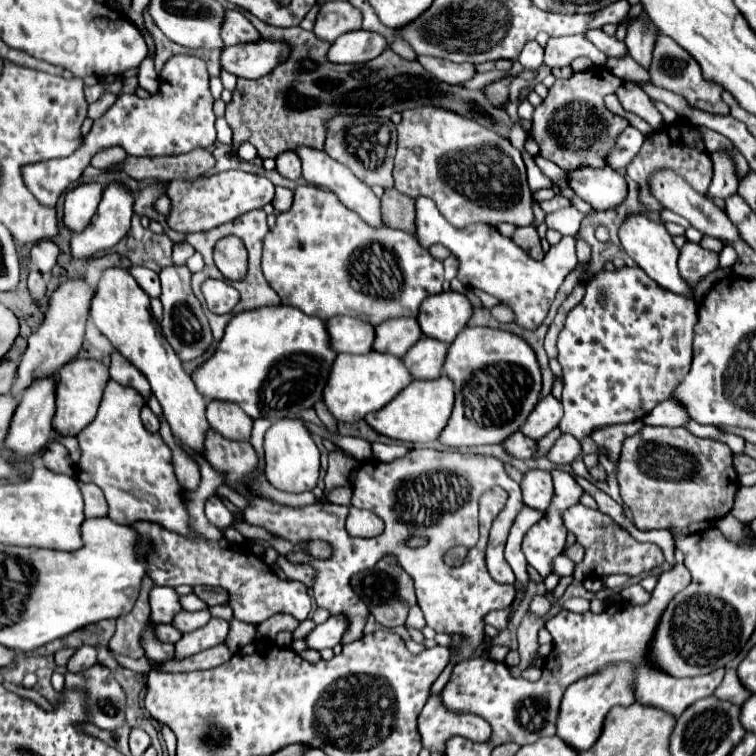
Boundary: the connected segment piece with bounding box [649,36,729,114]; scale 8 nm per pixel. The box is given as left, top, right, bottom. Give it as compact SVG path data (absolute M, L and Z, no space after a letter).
M661 36L655 44L653 64L651 64L649 74L651 74L651 82L655 86L661 86L661 88L667 88L667 90L673 90L673 92L685 96L689 100L689 104L693 104L695 108L703 108L705 112L711 112L711 114L729 114L727 104L721 100L723 86L717 82L713 84L711 80L705 80L703 72L699 70L697 60L685 48L681 48L677 42L673 42L667 36Z

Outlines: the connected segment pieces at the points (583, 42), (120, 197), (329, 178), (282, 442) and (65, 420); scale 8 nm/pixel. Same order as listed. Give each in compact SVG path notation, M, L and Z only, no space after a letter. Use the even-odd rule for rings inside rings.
M585 34L549 38L545 46L545 64L549 68L565 68L579 56L589 56L593 64L599 64L599 66L603 66L607 60L607 56L603 56L603 52L599 52L595 44L587 40Z
M109 184L103 190L101 204L99 204L91 224L83 232L73 234L71 244L69 244L71 246L71 256L73 258L91 258L97 252L113 248L123 236L127 236L127 232L131 228L131 216L133 216L133 194L121 184Z
M299 146L295 152L297 152L297 156L303 162L303 176L305 176L307 182L311 182L315 186L325 186L331 192L335 192L337 198L347 208L359 212L359 216L363 216L363 220L367 220L372 227L378 228L384 225L381 217L380 199L371 192L369 186L359 182L343 164L335 164L335 160L331 160L323 150L313 150L313 148L307 148L307 146Z
M281 418L265 432L265 474L271 486L283 492L305 492L317 486L319 450L299 418Z
M75 358L59 370L59 384L55 390L57 412L53 418L53 430L59 436L77 436L95 418L107 380L109 380L107 366L89 358Z

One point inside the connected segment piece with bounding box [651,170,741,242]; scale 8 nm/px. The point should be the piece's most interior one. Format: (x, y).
(674, 193)

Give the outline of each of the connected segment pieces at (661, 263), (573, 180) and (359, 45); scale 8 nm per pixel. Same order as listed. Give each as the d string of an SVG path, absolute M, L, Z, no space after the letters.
M631 216L621 226L619 238L621 238L621 244L623 244L625 252L635 260L635 264L639 268L643 268L645 274L651 276L661 288L671 290L675 294L681 294L685 298L693 296L693 286L679 274L679 268L677 268L679 250L673 244L671 236L667 234L667 230L665 230L665 226L661 222L653 222L653 220L645 218L645 216Z
M581 166L573 174L569 174L569 188L573 188L575 194L579 198L583 198L585 202L589 202L595 210L609 210L609 208L619 206L627 198L627 192L629 192L625 178L617 170L613 170L613 168L589 168L589 166Z
M353 30L343 36L339 36L329 52L327 60L333 64L357 64L357 62L367 62L379 56L387 48L387 40L375 32L365 32L365 30Z

